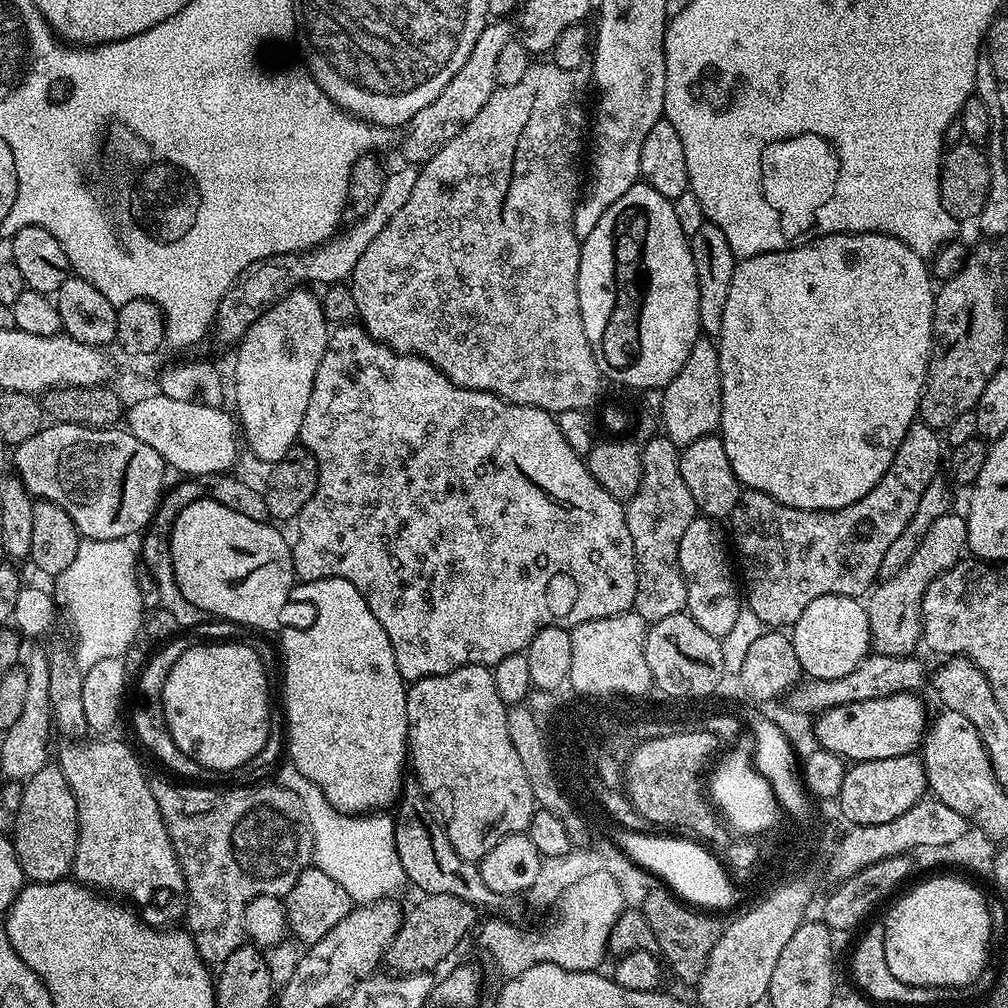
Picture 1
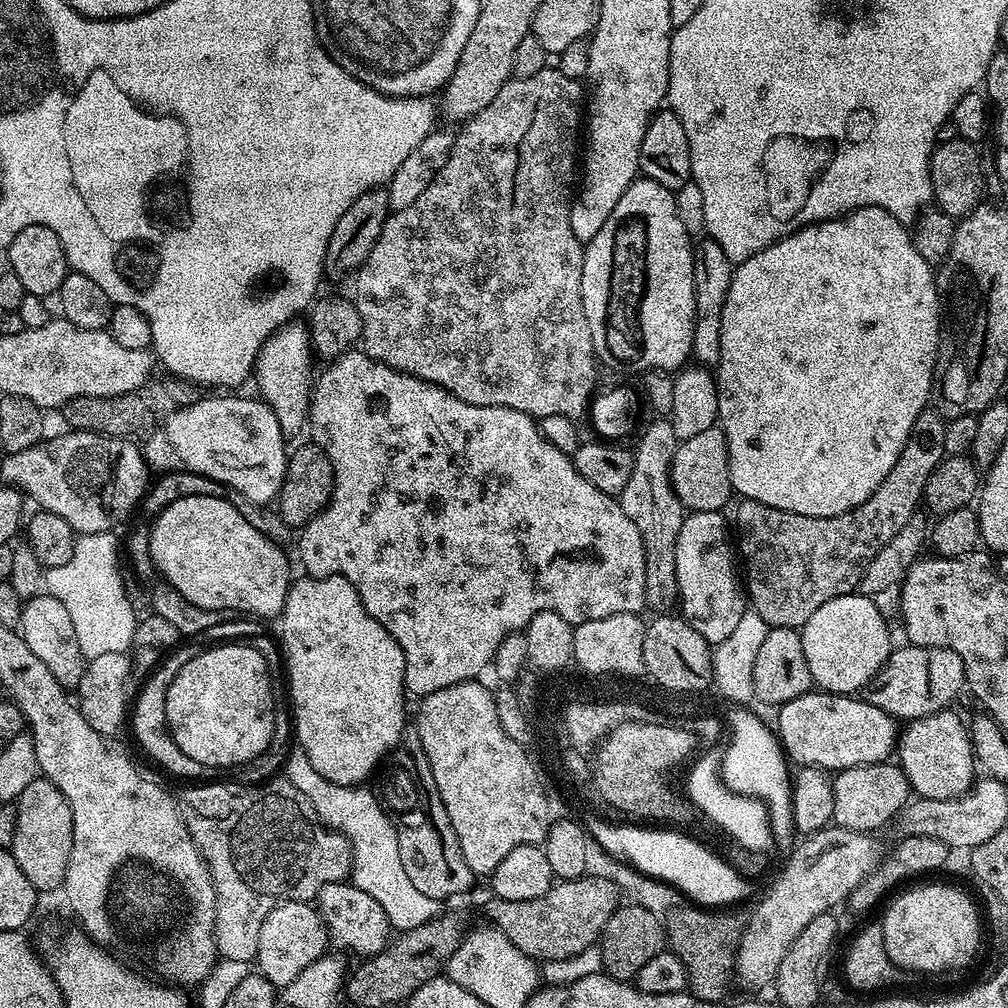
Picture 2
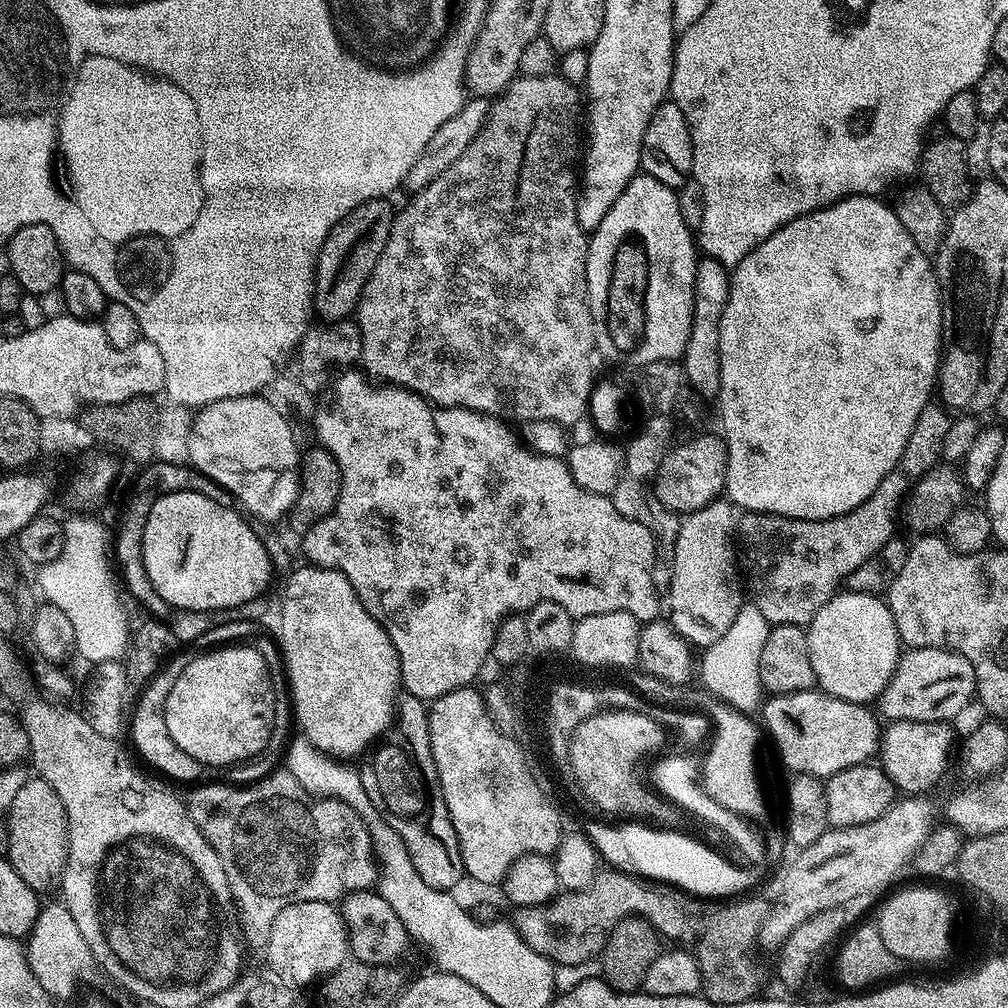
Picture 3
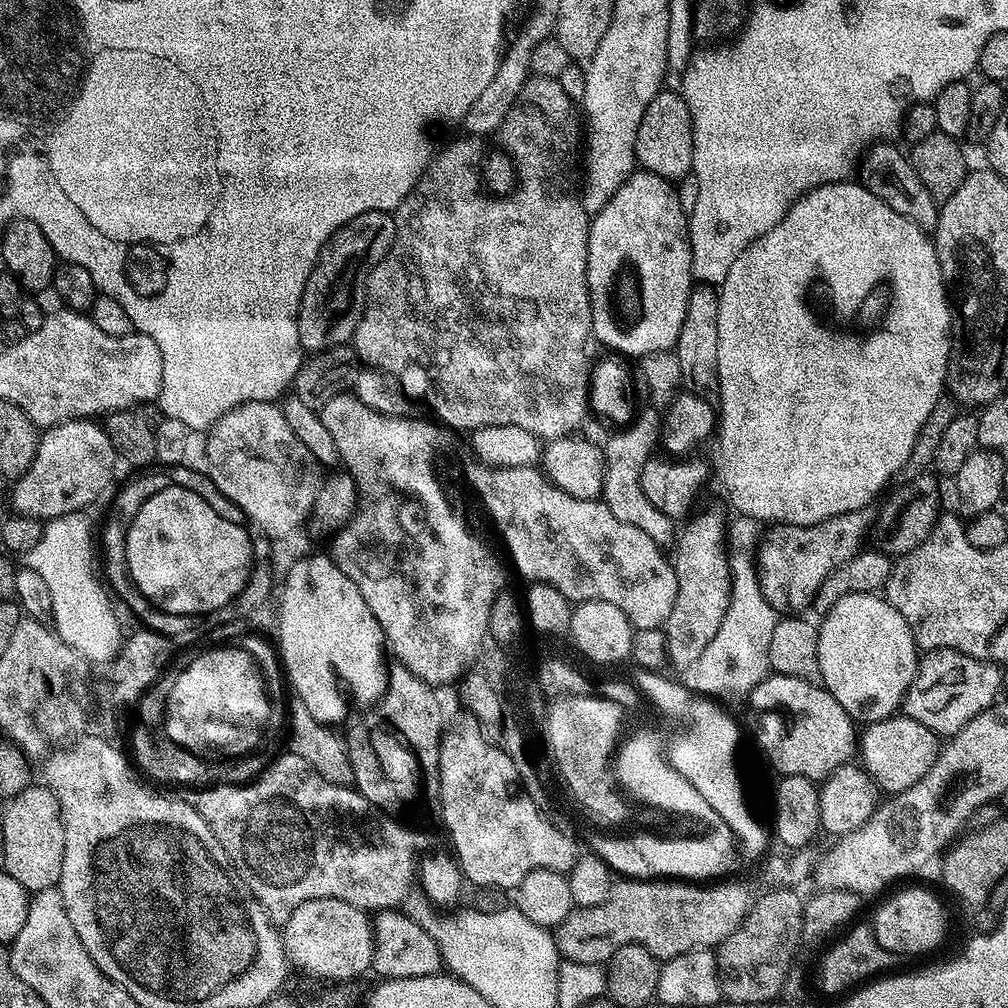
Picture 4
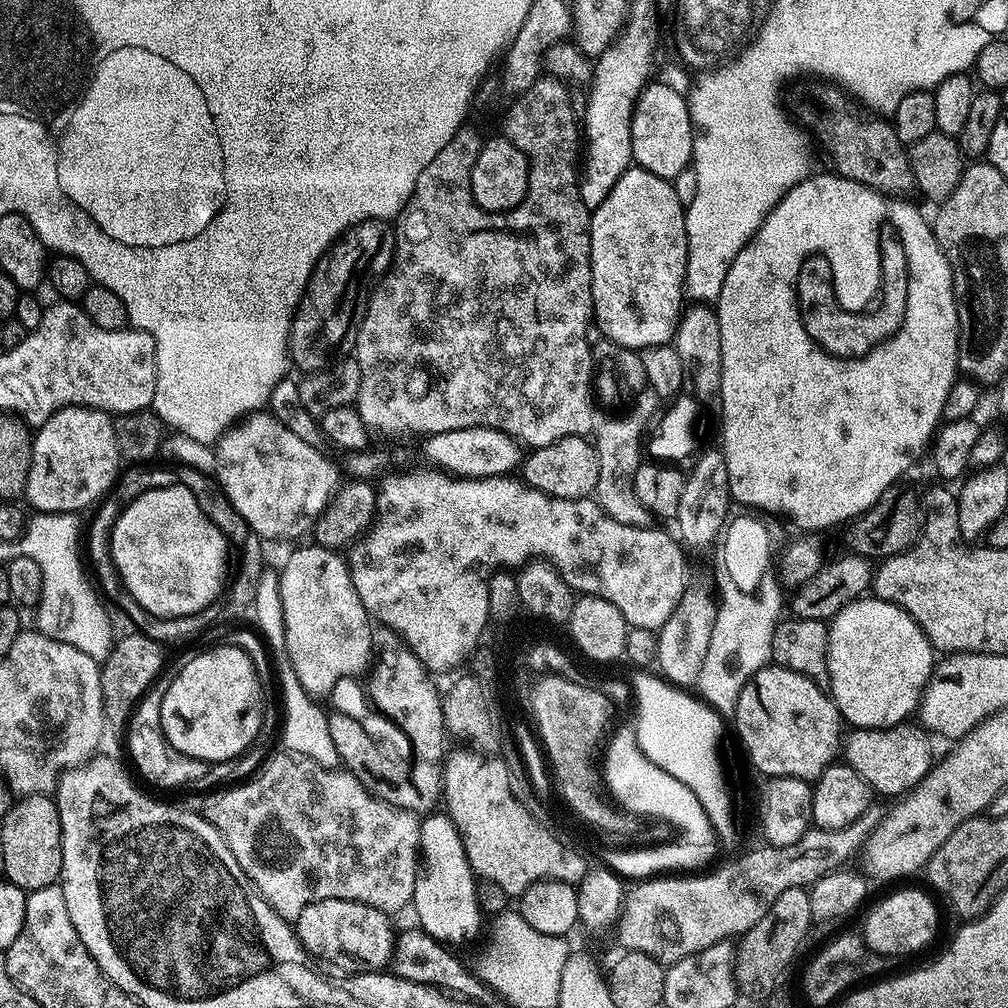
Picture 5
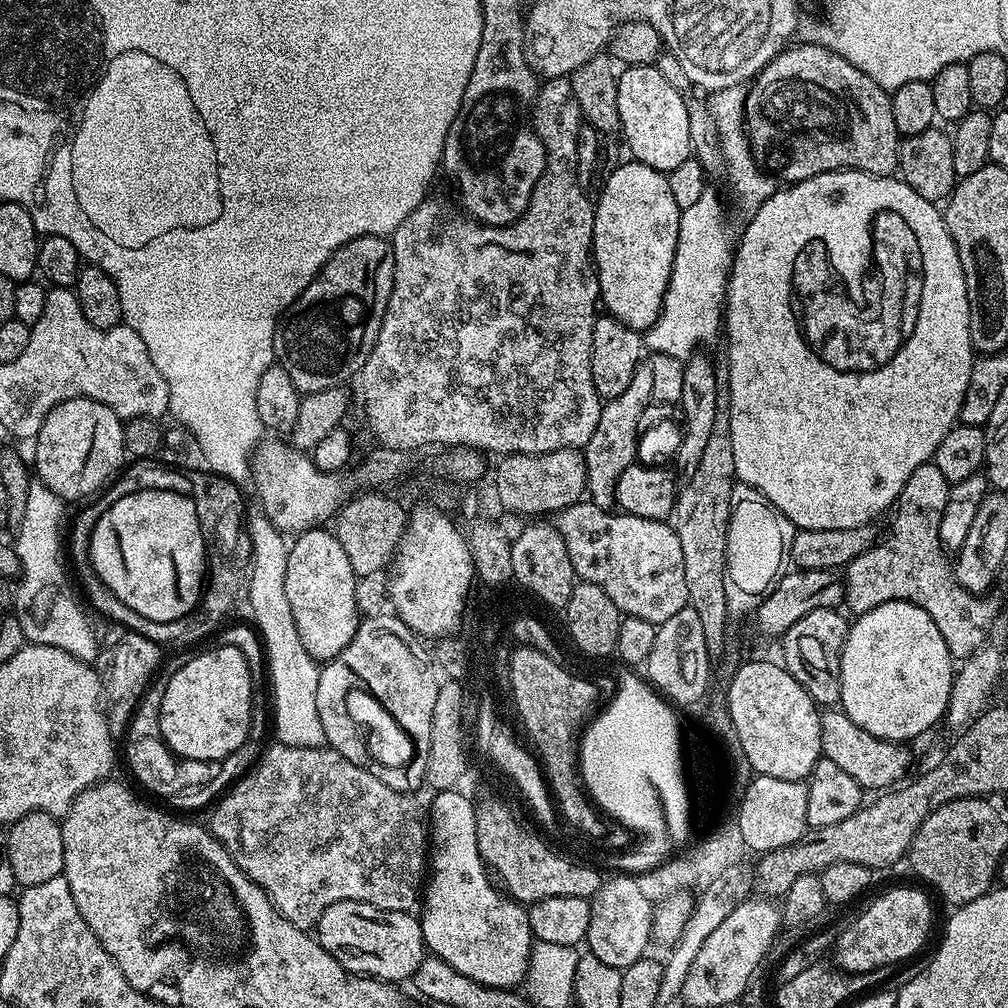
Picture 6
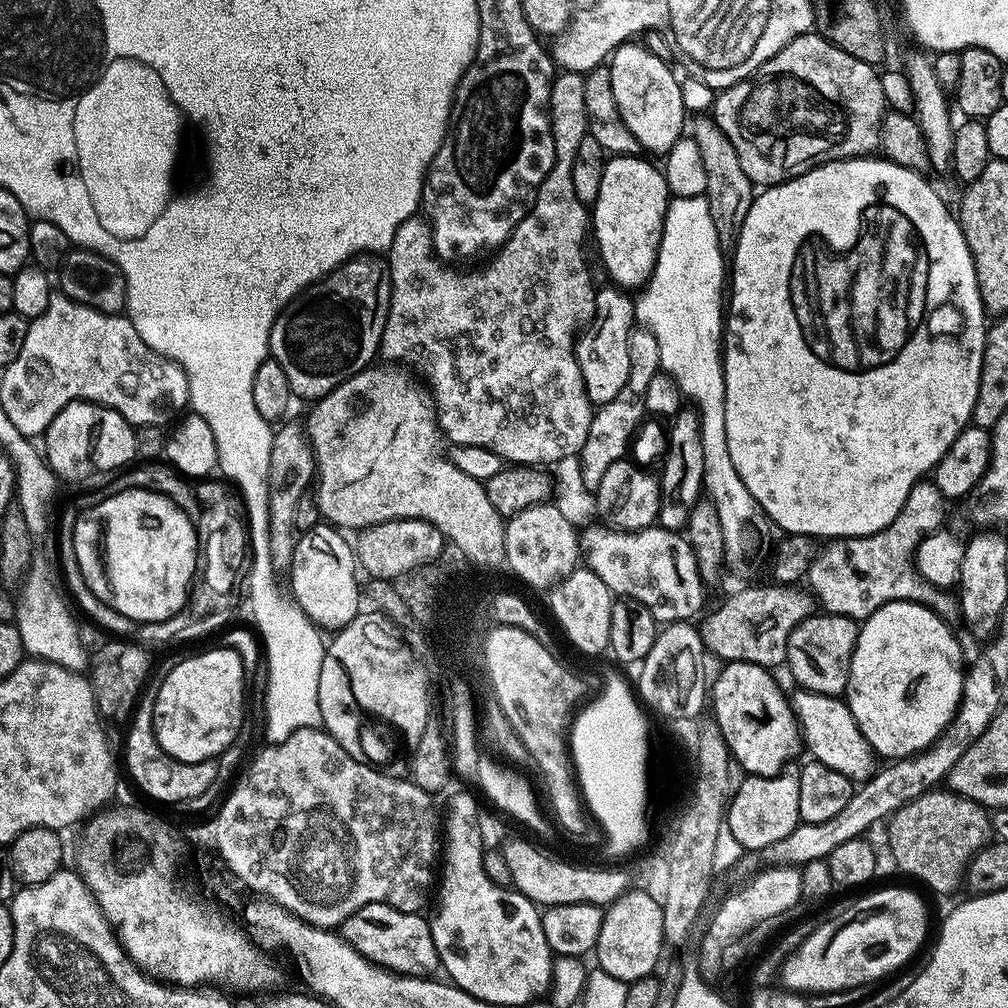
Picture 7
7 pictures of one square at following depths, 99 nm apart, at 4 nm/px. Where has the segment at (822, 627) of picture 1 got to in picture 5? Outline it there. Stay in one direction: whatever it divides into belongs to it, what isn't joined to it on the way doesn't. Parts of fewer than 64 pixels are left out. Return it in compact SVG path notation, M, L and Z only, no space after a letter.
M861 598L855 600L853 604L847 604L845 608L837 615L832 617L828 629L828 688L836 709L839 710L841 717L845 721L849 720L852 728L893 728L896 724L903 724L909 719L908 716L917 711L920 706L920 700L924 697L924 688L927 687L928 681L932 679L933 671L938 663L937 653L934 651L928 635L910 618L906 610L902 610L896 604L891 604L885 600L875 598Z

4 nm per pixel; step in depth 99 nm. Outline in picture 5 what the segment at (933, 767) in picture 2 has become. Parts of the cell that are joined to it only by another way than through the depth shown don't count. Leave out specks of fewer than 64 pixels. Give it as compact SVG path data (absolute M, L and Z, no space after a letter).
M915 723L896 724L893 728L852 728L842 740L842 760L865 780L873 793L903 797L922 782L932 768L932 744L929 733Z

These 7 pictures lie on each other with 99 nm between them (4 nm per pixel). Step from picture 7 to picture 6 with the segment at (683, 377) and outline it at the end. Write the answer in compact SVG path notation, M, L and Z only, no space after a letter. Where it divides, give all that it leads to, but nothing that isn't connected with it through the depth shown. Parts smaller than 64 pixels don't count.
M706 190L694 206L683 209L678 230L678 250L668 289L664 295L664 309L642 340L649 353L670 354L670 358L687 360L699 344L715 341L722 328L722 313L726 303L728 274L732 267L734 240L728 237L724 208L712 190Z

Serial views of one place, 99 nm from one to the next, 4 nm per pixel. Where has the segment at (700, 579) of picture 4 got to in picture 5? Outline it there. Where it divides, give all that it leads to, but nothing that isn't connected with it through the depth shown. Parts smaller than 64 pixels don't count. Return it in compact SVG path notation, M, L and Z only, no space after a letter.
M685 591L674 614L658 629L656 664L661 677L677 686L695 685L702 674L702 661L706 659L706 646L710 646L710 630L714 630L717 601L704 592Z

